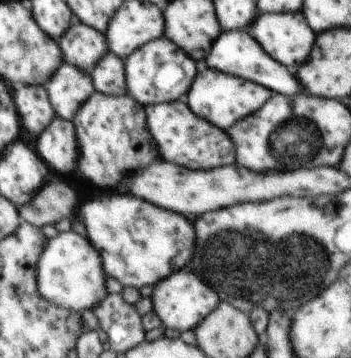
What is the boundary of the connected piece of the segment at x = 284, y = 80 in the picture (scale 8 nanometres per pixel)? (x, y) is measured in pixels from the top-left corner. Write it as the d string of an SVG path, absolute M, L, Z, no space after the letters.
M247 30L223 31L223 34L215 40L215 44L204 62L213 70L219 70L219 72L225 72L225 74L231 74L231 76L241 77L265 86L273 94L281 93L287 96L307 94L307 90L299 84L297 76L291 73L289 68L285 68L283 64L273 60Z

